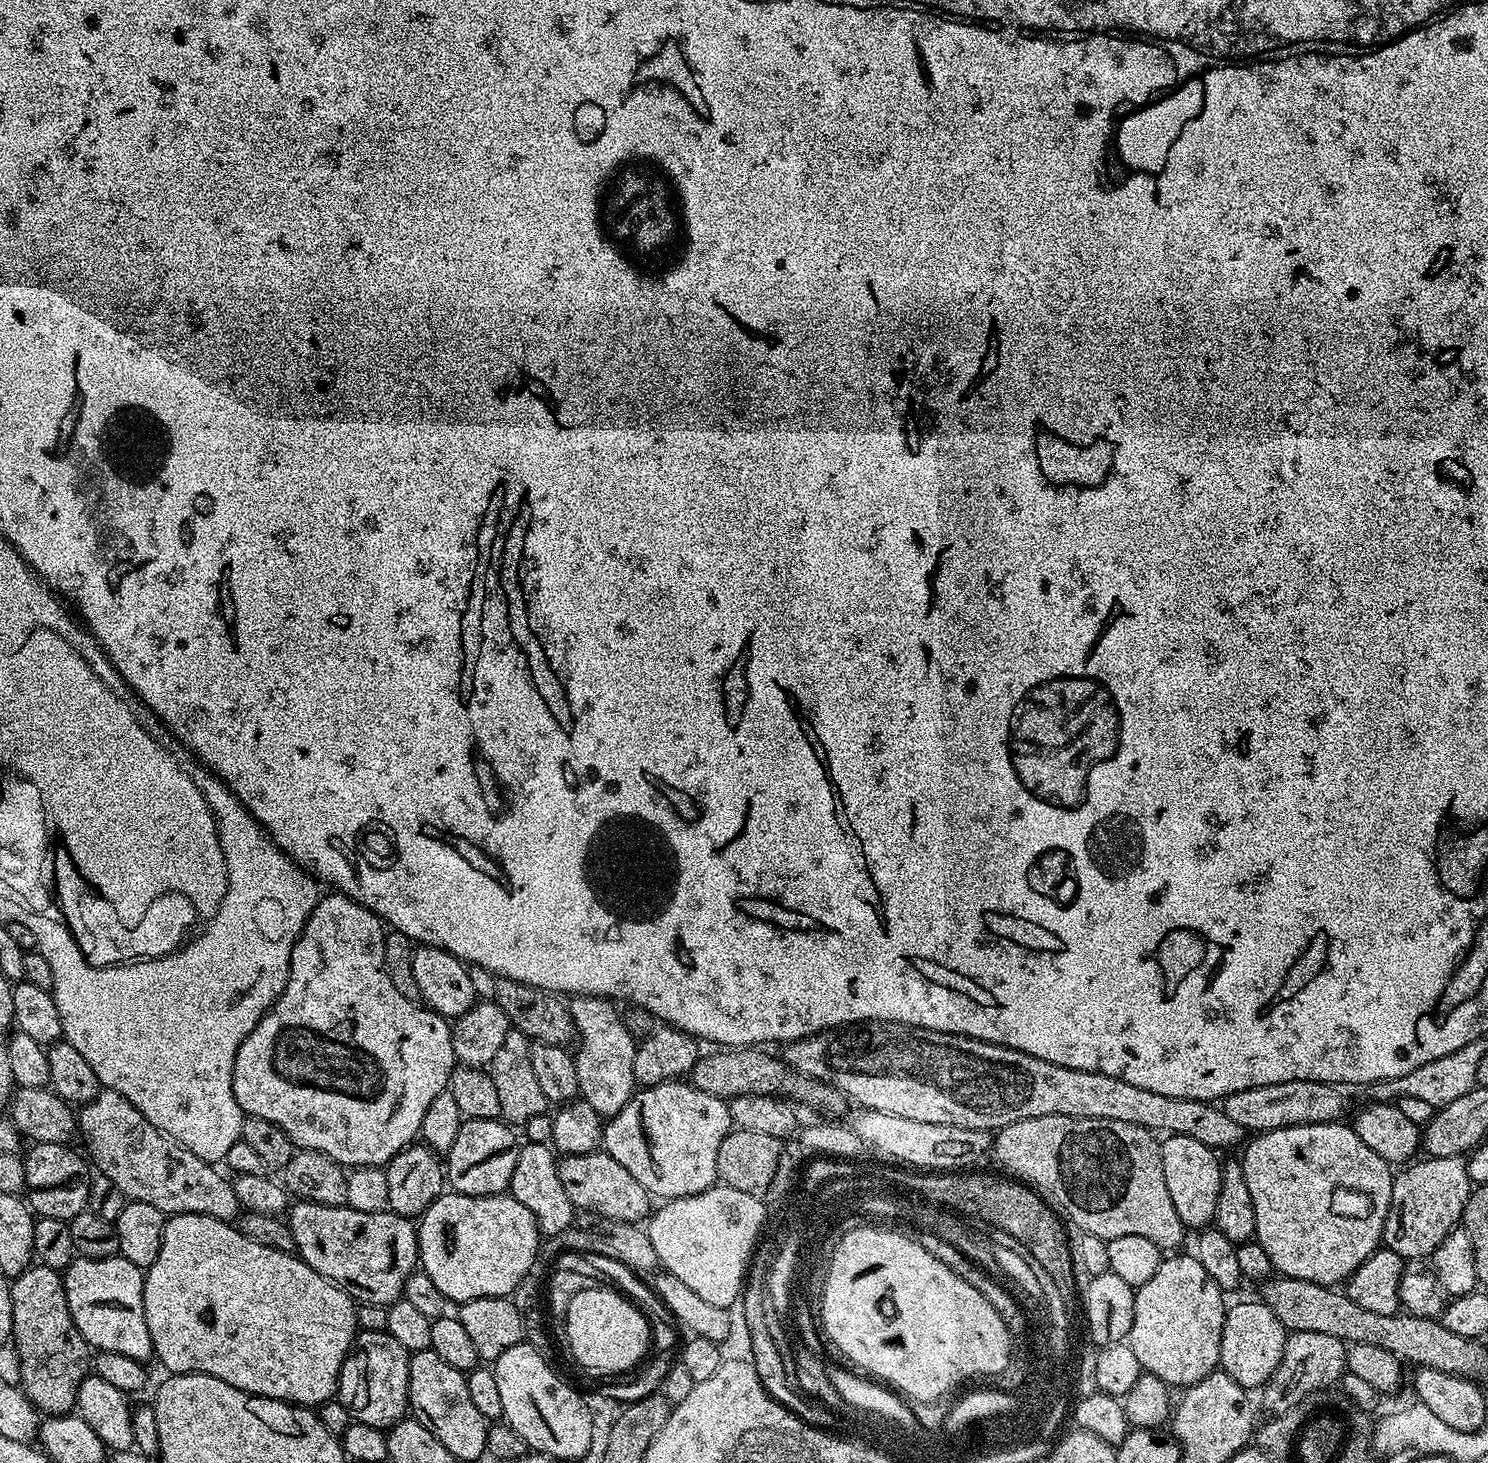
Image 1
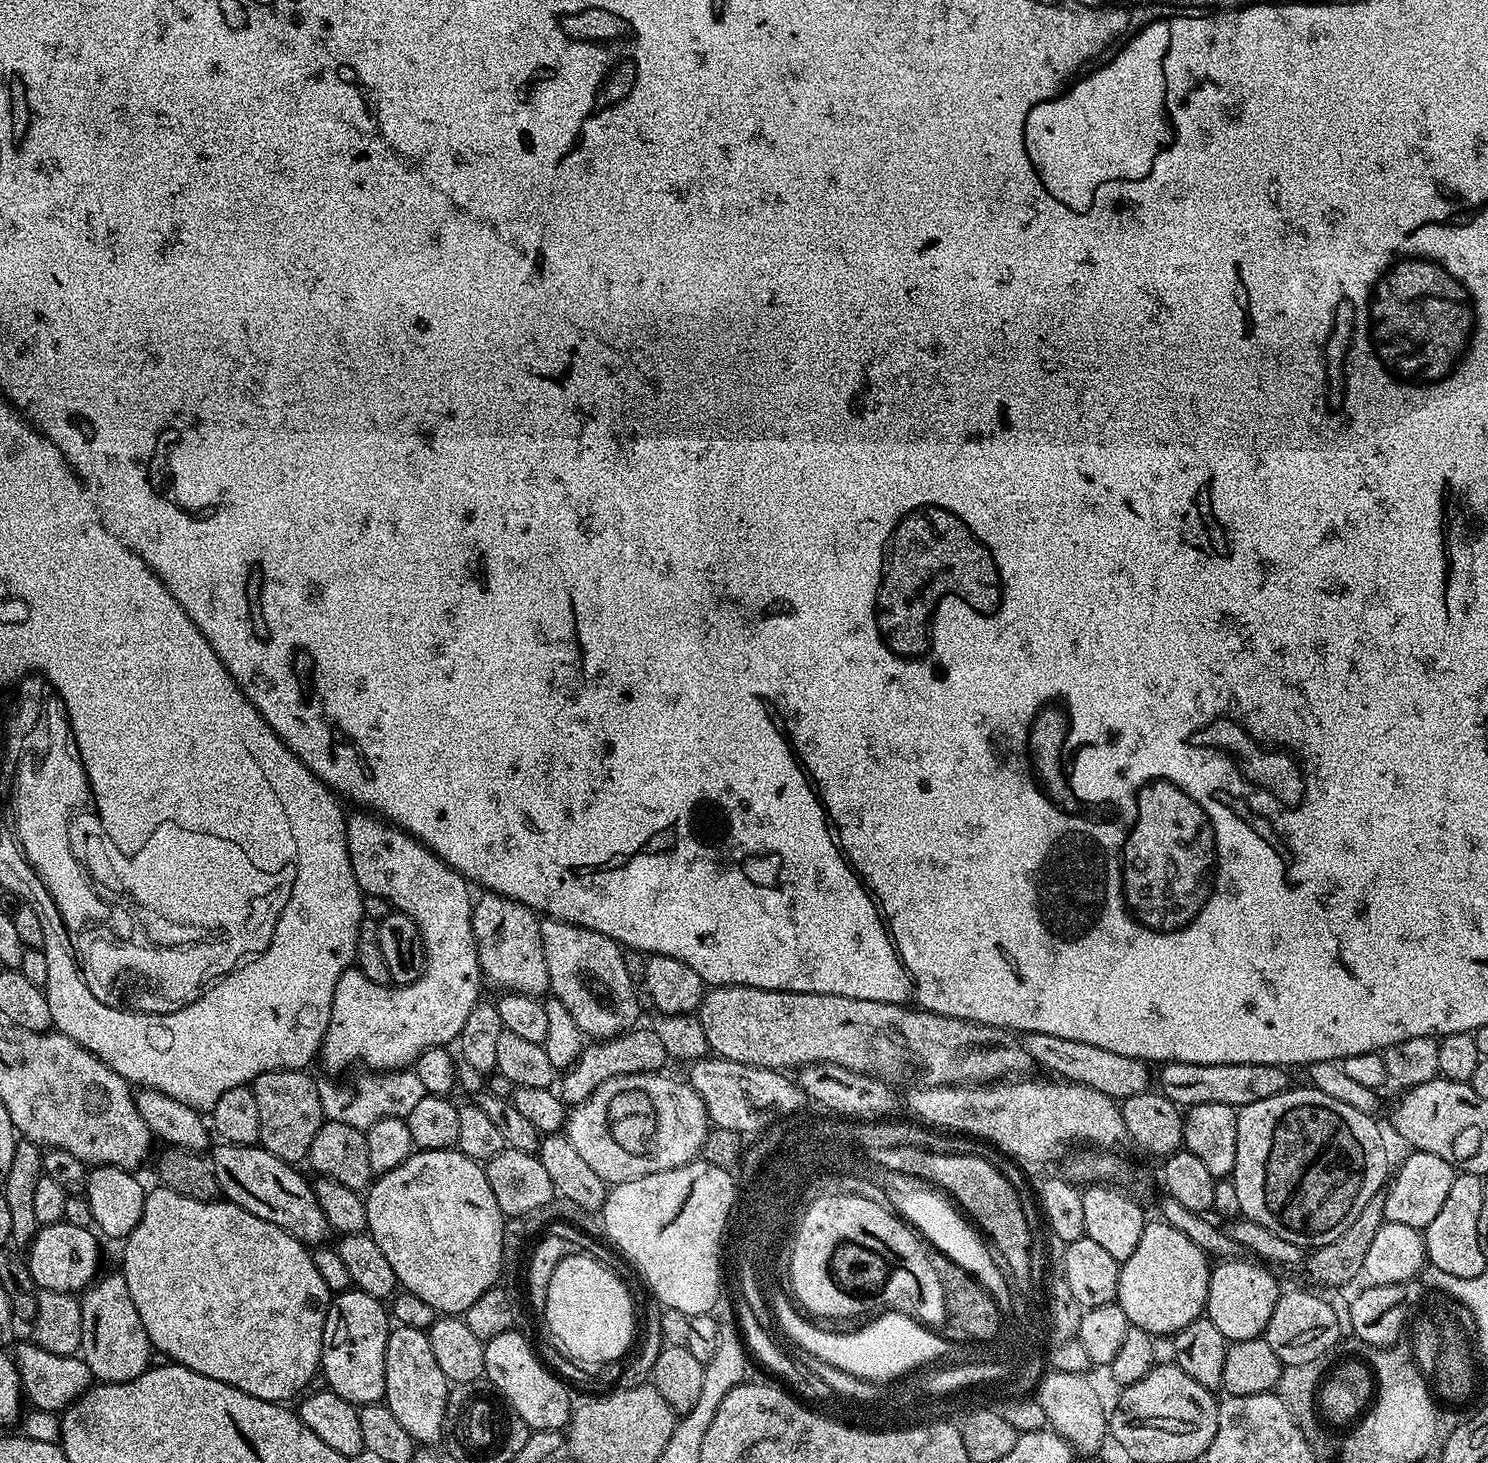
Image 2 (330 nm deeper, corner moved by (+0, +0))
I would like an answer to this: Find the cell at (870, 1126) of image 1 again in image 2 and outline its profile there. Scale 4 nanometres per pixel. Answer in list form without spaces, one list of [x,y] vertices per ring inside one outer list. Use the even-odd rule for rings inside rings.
[[[723,1058],[697,1060],[691,1068],[692,1089],[702,1098],[708,1110],[709,1121],[718,1128],[741,1134],[756,1132],[759,1128],[764,1130],[775,1125],[781,1118],[791,1117],[791,1112],[806,1100],[799,1083],[795,1079],[787,1080],[783,1071],[774,1068],[759,1068],[753,1064]]]

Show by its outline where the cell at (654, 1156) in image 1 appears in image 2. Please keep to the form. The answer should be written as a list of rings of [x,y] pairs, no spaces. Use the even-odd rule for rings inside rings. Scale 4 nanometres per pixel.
[[[633,1027],[631,1030],[620,1033],[611,1038],[600,1038],[595,1042],[585,1043],[580,1056],[571,1068],[563,1073],[558,1080],[558,1095],[565,1105],[579,1106],[602,1082],[610,1078],[629,1072],[655,1073],[669,1059],[667,1050],[662,1046],[662,1038],[651,1027]],[[560,1084],[560,1088],[559,1088]]]

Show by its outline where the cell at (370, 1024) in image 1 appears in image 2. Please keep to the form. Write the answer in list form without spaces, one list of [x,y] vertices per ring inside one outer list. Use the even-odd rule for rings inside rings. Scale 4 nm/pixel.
[[[356,810],[356,813],[347,817],[348,829],[346,830],[346,842],[348,843],[348,853],[350,854],[350,866],[354,870],[354,878],[358,882],[361,893],[370,896],[380,896],[384,902],[393,909],[405,912],[411,916],[413,922],[420,925],[420,932],[424,936],[424,955],[426,963],[424,973],[413,982],[413,984],[401,984],[399,986],[389,986],[388,984],[379,984],[373,980],[344,980],[340,978],[336,983],[335,1000],[332,1003],[331,1020],[328,1023],[328,1033],[324,1035],[324,1047],[322,1049],[322,1061],[329,1068],[329,1073],[338,1074],[347,1064],[356,1064],[361,1060],[363,1067],[368,1070],[389,1070],[389,1069],[407,1069],[417,1058],[422,1055],[427,1048],[437,1046],[448,1046],[459,1037],[460,1031],[466,1026],[466,1018],[470,1018],[470,1010],[481,999],[480,984],[482,985],[482,973],[480,971],[480,958],[476,953],[476,939],[472,929],[472,905],[474,903],[473,889],[469,881],[465,880],[455,868],[452,868],[445,860],[436,853],[431,852],[421,840],[411,836],[410,833],[402,828],[397,828],[395,824],[373,814],[368,810]]]

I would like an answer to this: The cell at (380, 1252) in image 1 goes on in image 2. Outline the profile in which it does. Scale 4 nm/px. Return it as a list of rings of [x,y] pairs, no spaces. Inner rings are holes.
[[[227,1142],[217,1145],[216,1153],[211,1153],[210,1159],[218,1174],[221,1193],[231,1203],[245,1208],[247,1212],[266,1222],[285,1228],[306,1246],[319,1245],[323,1241],[320,1239],[329,1235],[328,1219],[320,1209],[316,1189],[310,1180],[308,1184],[307,1178],[299,1172],[299,1167],[287,1164],[282,1158],[259,1146]]]

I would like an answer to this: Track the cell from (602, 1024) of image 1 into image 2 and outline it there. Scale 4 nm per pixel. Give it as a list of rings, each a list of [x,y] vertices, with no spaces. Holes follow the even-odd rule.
[[[551,918],[541,919],[540,933],[546,950],[551,995],[574,1014],[574,1022],[578,1022],[585,1037],[619,1036],[639,1021],[636,1020],[640,1016],[640,1000],[636,997],[638,988],[626,972],[621,945],[606,934]]]

